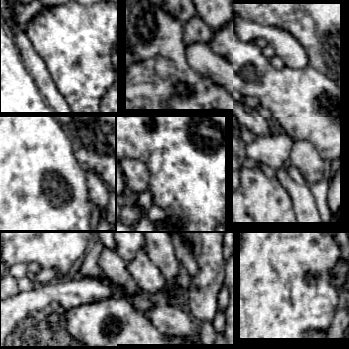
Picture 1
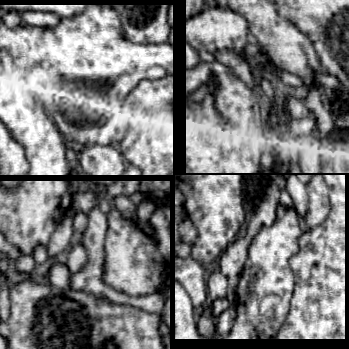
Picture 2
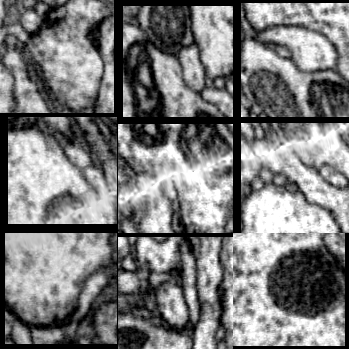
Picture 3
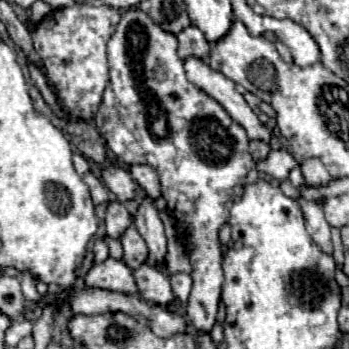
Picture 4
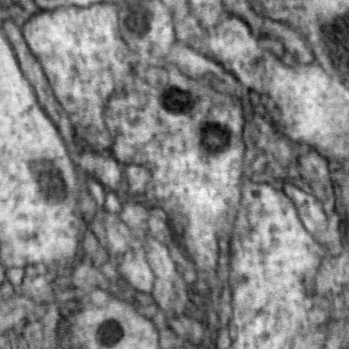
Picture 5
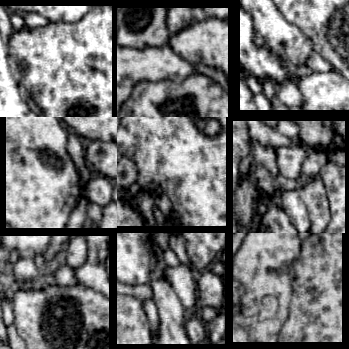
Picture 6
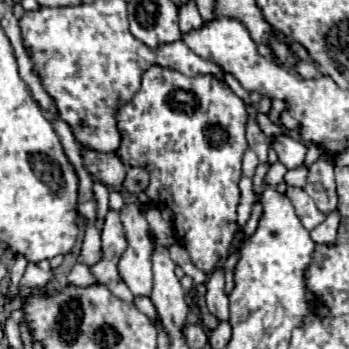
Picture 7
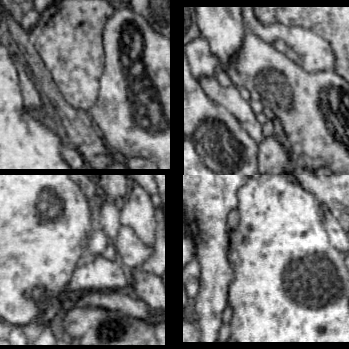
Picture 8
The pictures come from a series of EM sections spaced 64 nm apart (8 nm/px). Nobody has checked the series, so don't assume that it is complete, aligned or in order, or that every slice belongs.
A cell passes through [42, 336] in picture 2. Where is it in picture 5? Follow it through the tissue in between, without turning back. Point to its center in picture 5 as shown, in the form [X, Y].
[97, 324]

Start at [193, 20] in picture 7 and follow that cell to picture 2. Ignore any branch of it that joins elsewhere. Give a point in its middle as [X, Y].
[193, 1]

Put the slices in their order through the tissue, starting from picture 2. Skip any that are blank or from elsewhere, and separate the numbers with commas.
2, 6, 7, 5, 1, 4, 8, 3

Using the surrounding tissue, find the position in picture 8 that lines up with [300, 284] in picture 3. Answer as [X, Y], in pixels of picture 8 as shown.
[308, 282]

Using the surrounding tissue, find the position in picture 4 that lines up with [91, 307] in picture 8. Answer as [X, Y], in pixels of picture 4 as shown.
[101, 311]

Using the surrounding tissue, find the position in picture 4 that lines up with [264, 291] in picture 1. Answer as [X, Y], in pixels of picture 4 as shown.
[258, 301]

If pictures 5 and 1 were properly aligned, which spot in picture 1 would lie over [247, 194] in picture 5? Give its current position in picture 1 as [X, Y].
[244, 180]

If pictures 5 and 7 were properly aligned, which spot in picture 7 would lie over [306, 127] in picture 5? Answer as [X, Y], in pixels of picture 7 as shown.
[316, 130]

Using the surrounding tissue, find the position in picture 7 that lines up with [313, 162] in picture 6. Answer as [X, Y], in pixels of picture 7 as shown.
[323, 158]

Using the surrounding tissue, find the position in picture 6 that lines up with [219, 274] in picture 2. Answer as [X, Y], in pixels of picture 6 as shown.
[211, 282]

